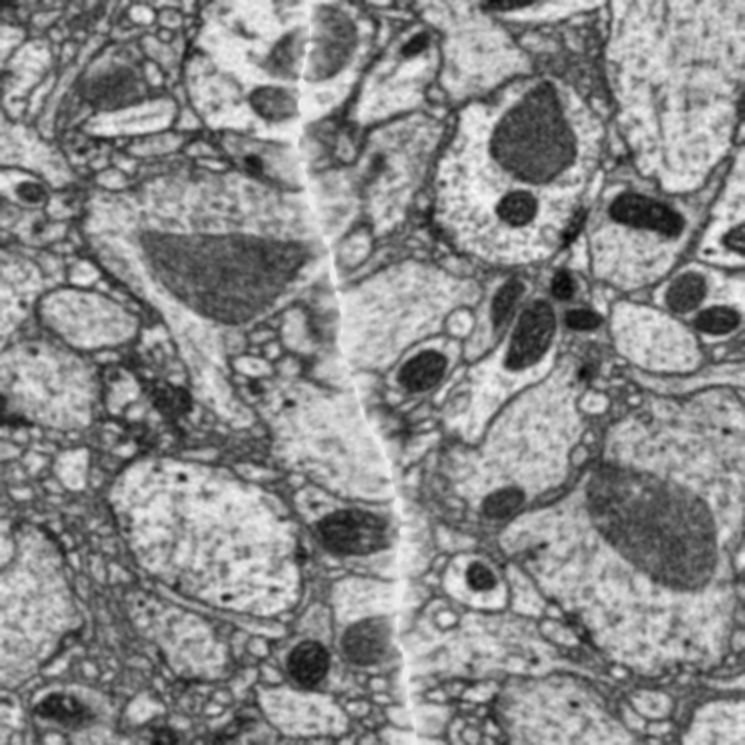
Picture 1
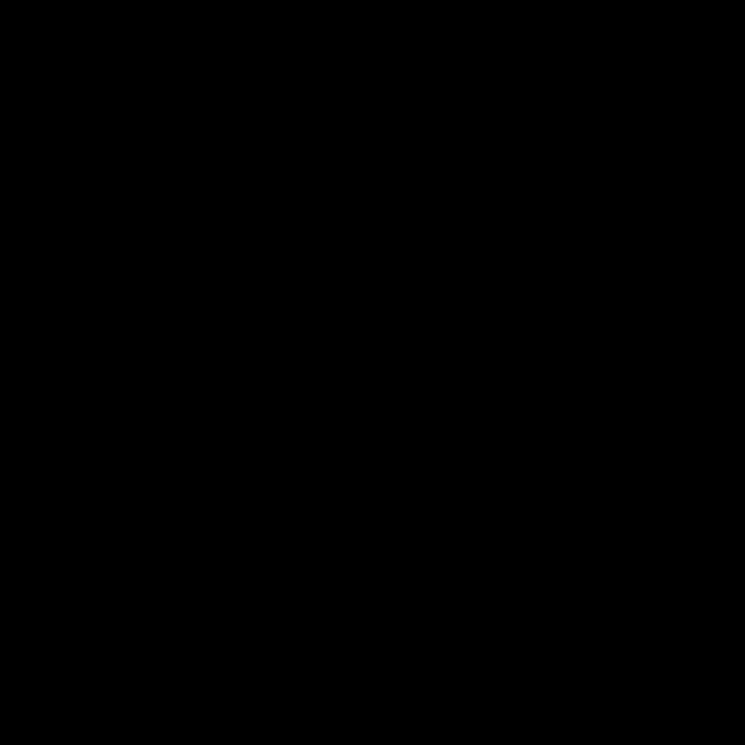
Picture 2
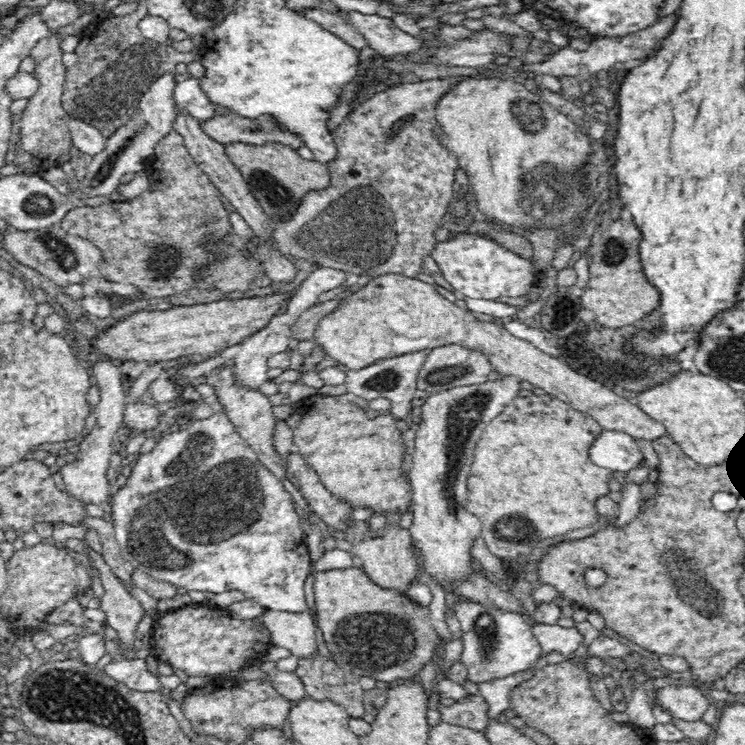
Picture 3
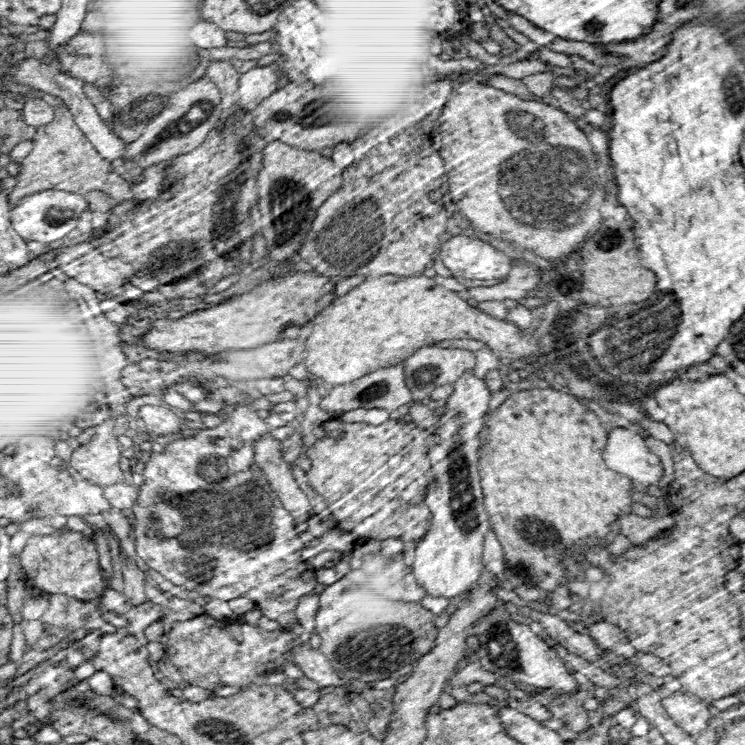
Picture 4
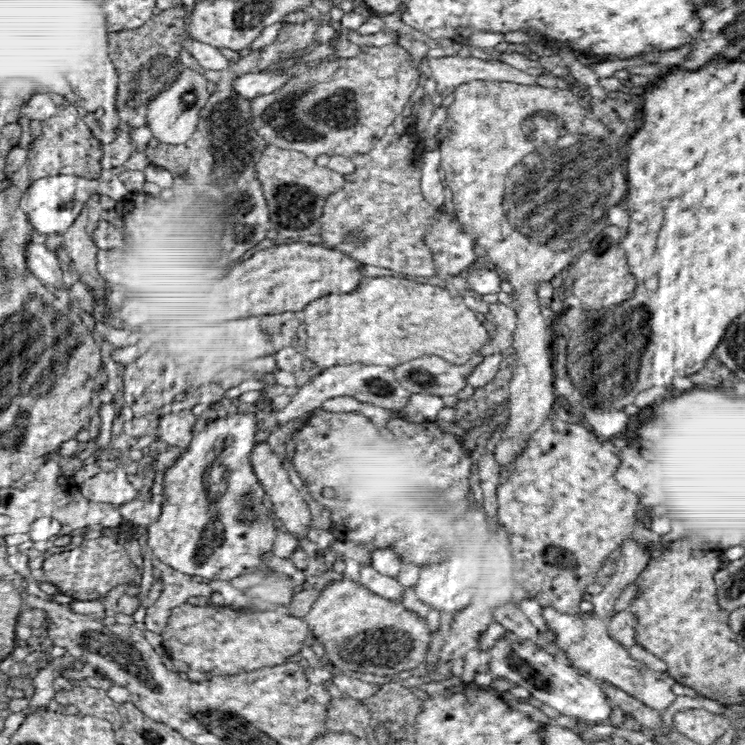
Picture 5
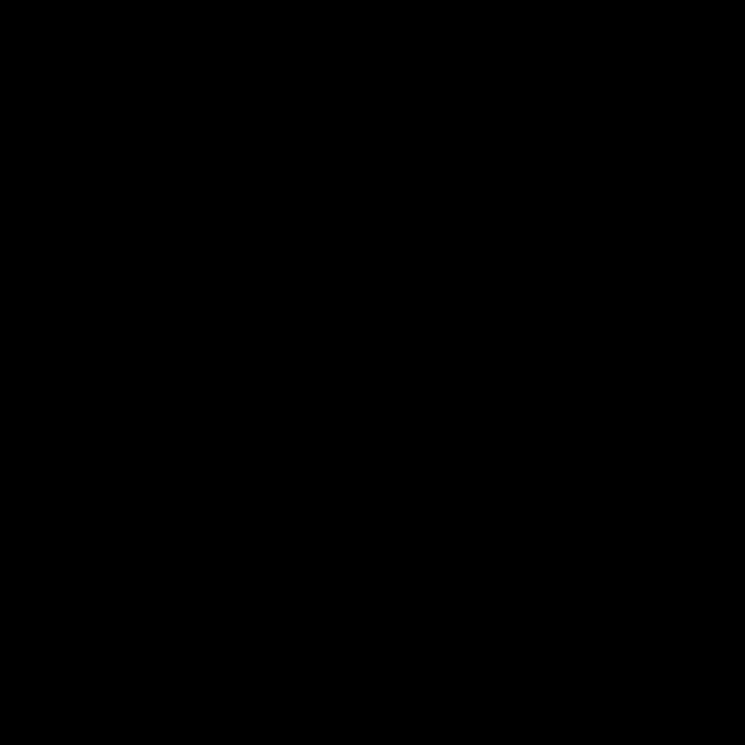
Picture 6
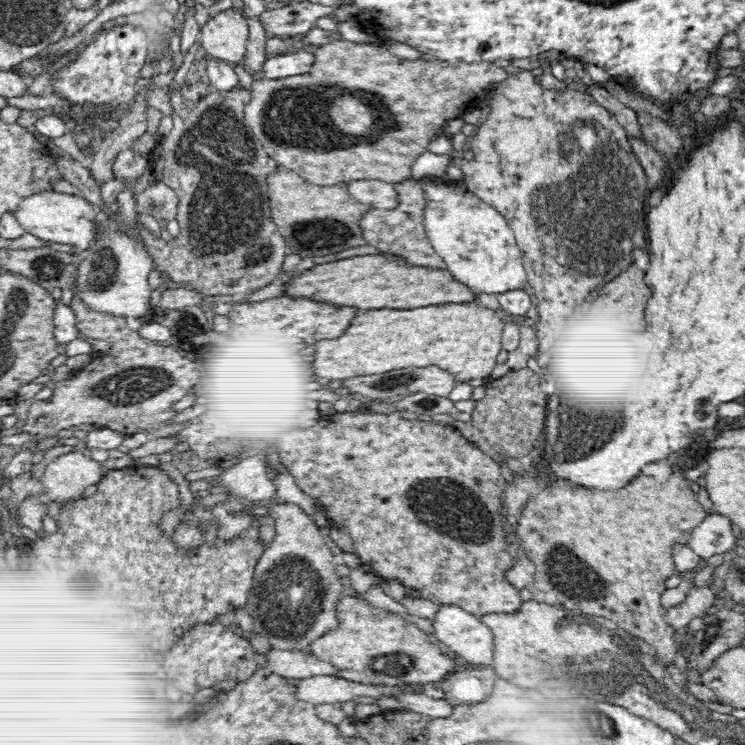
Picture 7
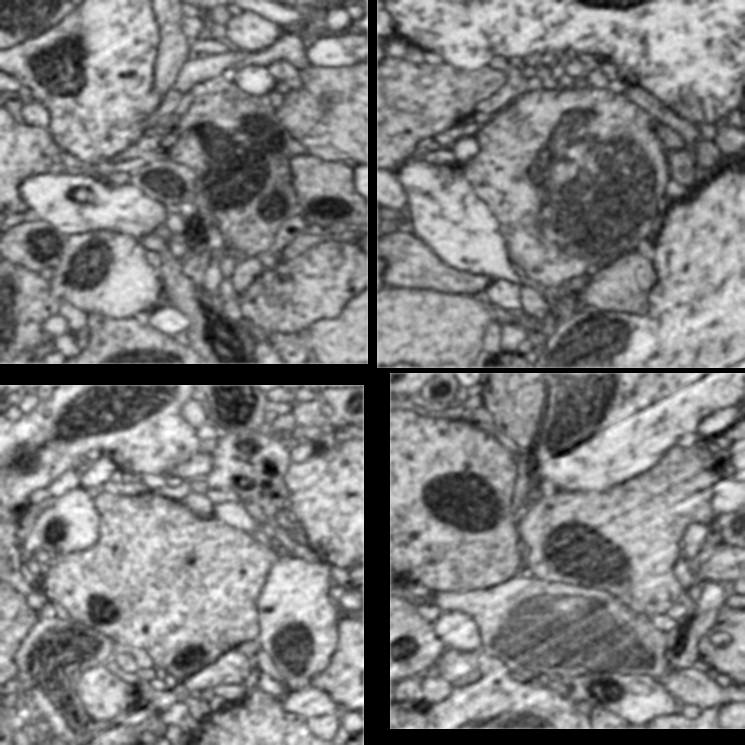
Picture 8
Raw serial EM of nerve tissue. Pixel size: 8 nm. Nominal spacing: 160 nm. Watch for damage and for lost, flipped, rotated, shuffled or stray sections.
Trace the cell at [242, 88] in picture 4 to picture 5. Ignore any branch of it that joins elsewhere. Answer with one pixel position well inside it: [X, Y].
[253, 85]

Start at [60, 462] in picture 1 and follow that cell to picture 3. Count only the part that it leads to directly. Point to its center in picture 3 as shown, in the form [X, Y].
[85, 479]

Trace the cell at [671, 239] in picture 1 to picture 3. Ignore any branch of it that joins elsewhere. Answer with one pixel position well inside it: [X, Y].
[618, 293]

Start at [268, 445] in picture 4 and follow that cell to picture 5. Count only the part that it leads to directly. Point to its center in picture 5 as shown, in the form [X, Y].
[289, 507]

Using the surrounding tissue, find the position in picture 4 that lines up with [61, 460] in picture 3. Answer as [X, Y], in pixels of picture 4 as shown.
[66, 437]

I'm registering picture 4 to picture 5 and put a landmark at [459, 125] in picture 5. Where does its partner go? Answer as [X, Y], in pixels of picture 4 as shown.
[456, 128]

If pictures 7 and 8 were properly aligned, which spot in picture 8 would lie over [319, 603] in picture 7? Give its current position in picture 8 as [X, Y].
[311, 619]

